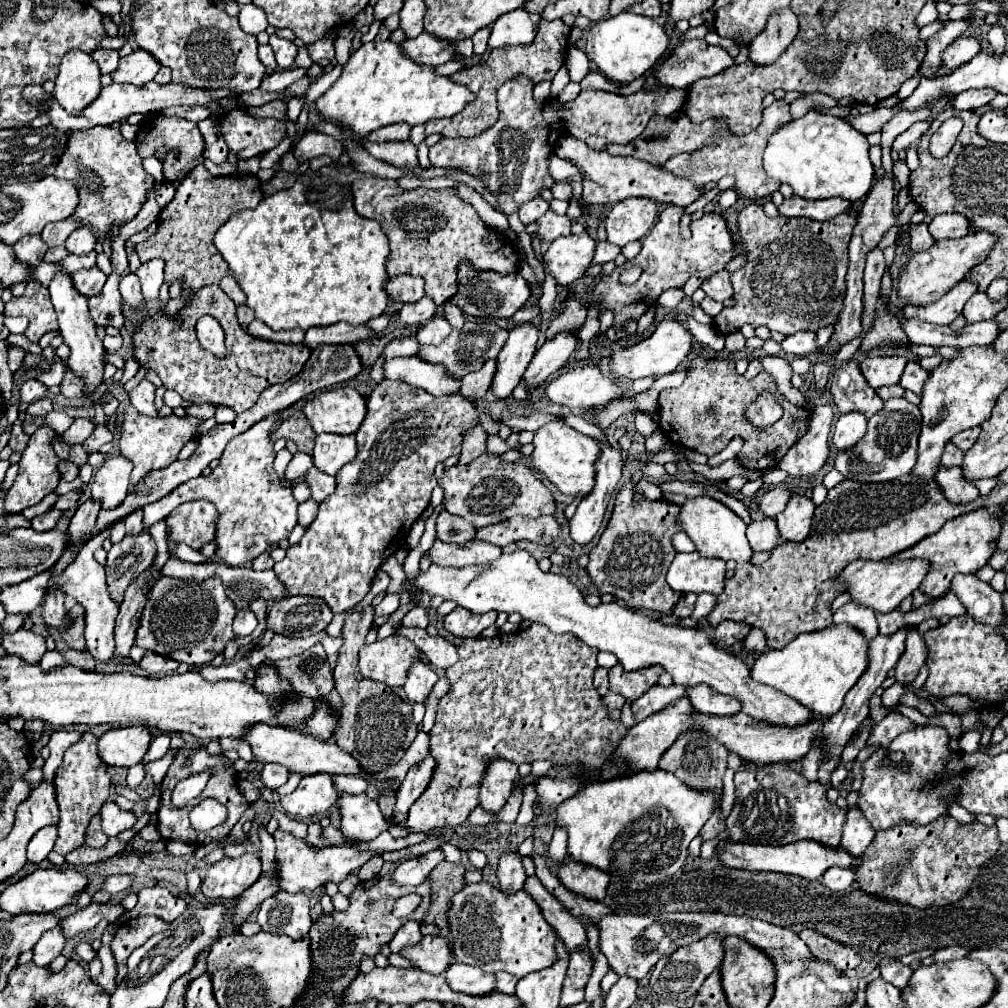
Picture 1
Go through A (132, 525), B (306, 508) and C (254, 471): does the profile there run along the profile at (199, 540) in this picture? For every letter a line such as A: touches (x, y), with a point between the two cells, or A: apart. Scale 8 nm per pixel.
A: apart
B: apart
C: touches (196, 500)

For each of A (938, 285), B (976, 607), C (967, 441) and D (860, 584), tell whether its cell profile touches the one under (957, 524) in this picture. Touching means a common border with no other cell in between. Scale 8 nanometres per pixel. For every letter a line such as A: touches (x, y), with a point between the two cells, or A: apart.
A: apart
B: touches (958, 574)
C: apart
D: touches (916, 558)

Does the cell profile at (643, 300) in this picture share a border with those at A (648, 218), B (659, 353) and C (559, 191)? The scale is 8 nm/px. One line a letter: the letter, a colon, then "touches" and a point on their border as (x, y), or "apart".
A: touches (654, 224)
B: apart
C: apart

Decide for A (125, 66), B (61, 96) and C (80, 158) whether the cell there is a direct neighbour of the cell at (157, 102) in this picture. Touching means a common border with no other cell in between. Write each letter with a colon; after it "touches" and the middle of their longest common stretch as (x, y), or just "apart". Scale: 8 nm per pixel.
A: touches (133, 84)
B: touches (83, 109)
C: touches (91, 127)

